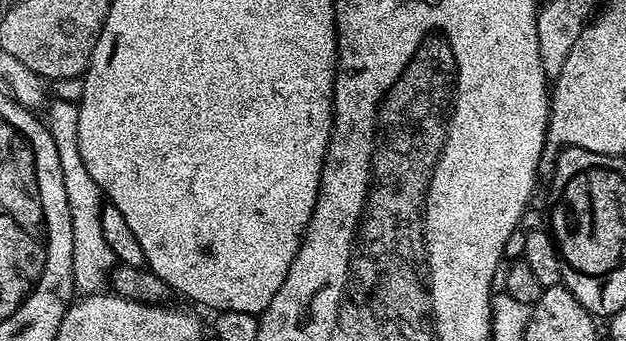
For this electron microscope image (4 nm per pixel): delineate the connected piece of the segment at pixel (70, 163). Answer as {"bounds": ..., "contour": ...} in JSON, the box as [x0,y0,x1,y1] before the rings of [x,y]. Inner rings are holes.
{"bounds":[47,100,115,295],"contour":[[[50,100],[47,105],[49,117],[47,124],[51,139],[55,139],[55,151],[59,151],[59,167],[63,171],[63,188],[67,190],[67,207],[71,211],[71,239],[73,240],[73,288],[78,294],[88,295],[102,292],[106,288],[110,273],[113,272],[115,258],[111,247],[107,247],[107,238],[103,235],[103,219],[101,206],[103,194],[99,183],[91,179],[86,165],[83,164],[83,155],[79,151],[79,111],[77,105],[71,102]]]}

